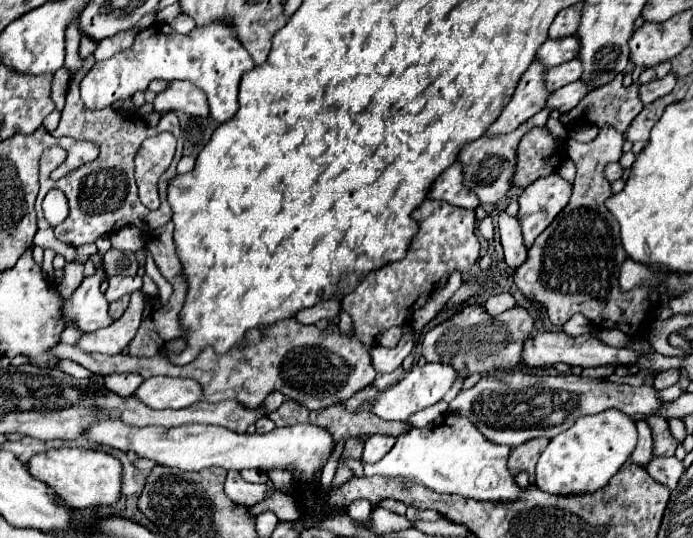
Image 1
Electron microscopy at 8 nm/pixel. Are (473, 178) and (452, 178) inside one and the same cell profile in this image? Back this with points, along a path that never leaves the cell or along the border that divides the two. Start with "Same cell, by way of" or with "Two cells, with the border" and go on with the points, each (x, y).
Two cells, with the border (457, 160), (463, 165), (464, 187), (467, 187), (469, 190), (472, 190), (476, 194), (476, 197), (480, 200), (481, 205)

